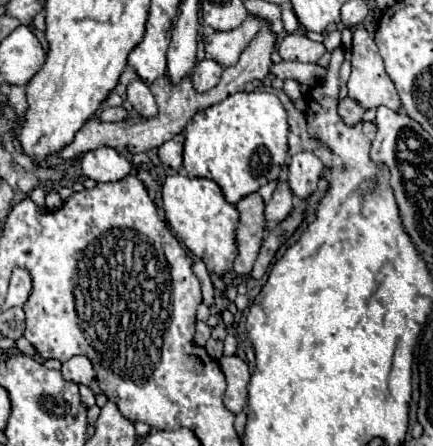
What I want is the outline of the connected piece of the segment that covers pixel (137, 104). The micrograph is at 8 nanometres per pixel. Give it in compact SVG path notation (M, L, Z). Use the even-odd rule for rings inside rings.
M135 78L135 80L127 86L127 100L131 102L131 106L133 106L141 116L155 116L155 114L157 114L155 98L153 98L149 86L147 86L141 78Z

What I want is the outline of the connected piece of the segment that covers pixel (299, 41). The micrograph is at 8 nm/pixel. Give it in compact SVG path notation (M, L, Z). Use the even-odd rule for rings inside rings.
M295 32L295 34L287 34L283 38L283 42L277 48L279 56L283 60L299 60L299 62L317 62L323 52L325 46L321 42L313 42L309 40L305 34Z

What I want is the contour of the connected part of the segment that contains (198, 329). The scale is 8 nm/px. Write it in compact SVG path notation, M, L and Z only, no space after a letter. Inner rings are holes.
M197 322L197 326L195 326L195 344L205 346L209 334L211 334L211 328L205 322Z

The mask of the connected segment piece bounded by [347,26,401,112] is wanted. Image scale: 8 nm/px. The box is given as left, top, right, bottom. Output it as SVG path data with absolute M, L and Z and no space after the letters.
M357 26L355 32L353 32L353 60L351 60L351 66L353 68L351 68L351 78L347 82L347 90L349 90L349 96L363 106L363 110L371 110L371 108L379 108L379 106L387 106L395 112L401 110L397 90L395 90L391 78L385 74L379 50L377 50L373 38L367 34L367 30L363 26Z

